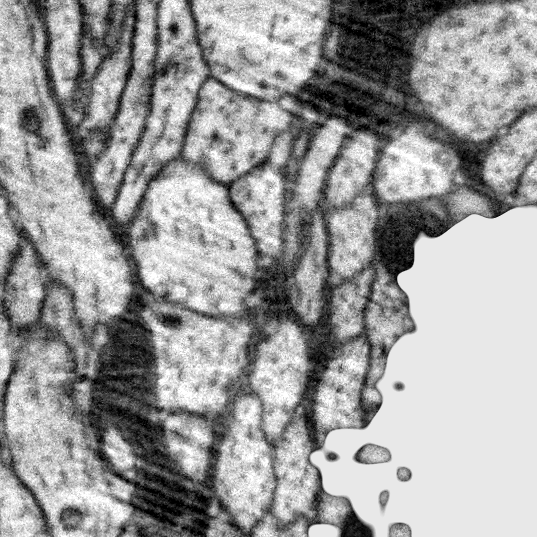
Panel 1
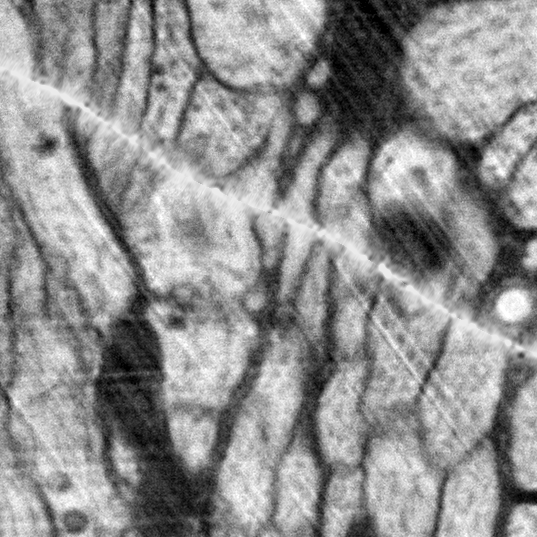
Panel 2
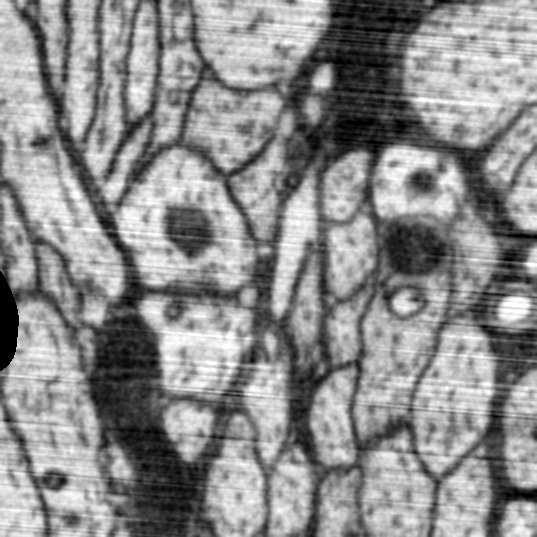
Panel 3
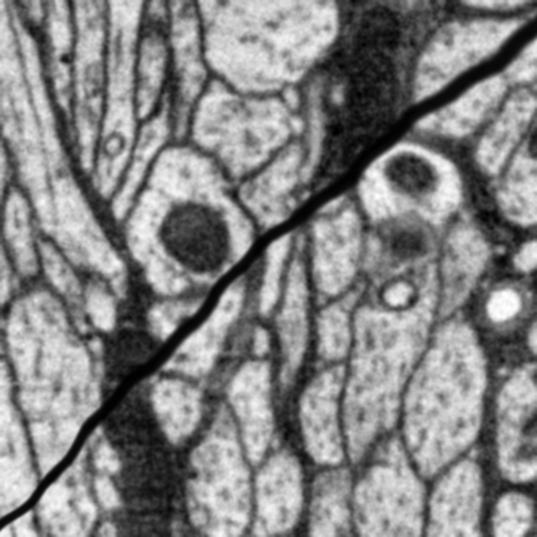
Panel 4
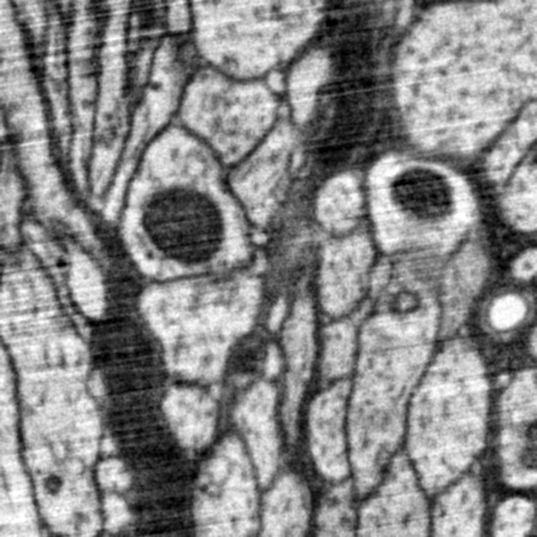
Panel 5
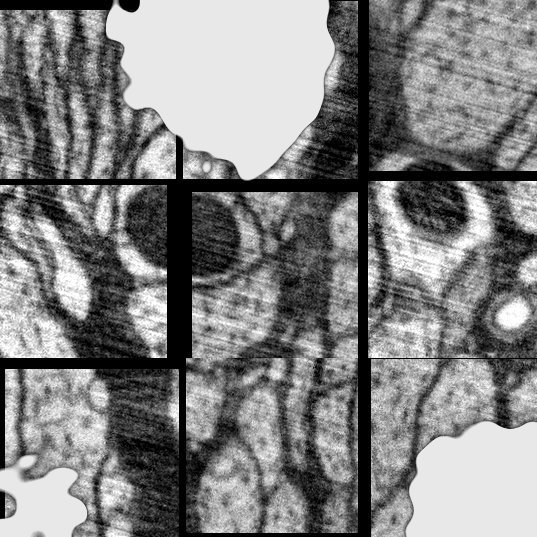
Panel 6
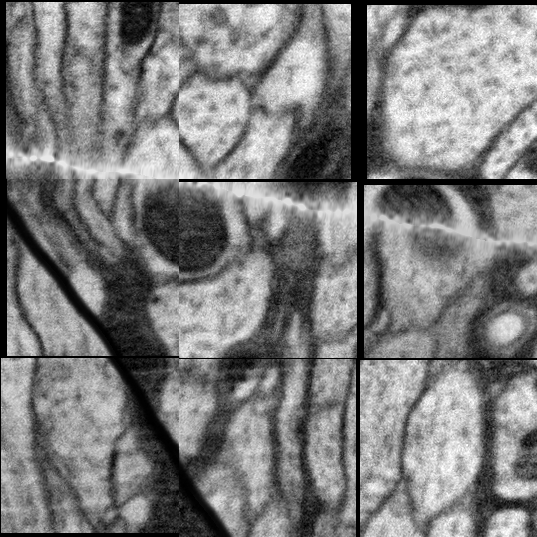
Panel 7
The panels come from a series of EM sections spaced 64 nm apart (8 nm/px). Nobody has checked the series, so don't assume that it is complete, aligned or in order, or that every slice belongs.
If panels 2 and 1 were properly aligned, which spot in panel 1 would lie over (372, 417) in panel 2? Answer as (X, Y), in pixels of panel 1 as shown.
(367, 414)

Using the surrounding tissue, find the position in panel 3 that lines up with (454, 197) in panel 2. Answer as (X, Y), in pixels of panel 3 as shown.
(459, 200)

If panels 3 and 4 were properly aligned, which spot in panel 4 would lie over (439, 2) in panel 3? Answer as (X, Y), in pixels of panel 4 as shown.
(454, 18)

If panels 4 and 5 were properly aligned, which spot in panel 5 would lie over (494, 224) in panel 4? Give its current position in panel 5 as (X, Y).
(500, 230)

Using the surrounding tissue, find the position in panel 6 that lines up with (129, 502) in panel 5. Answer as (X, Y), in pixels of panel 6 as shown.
(134, 512)

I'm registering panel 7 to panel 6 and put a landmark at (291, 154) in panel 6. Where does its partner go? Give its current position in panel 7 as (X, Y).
(267, 160)

